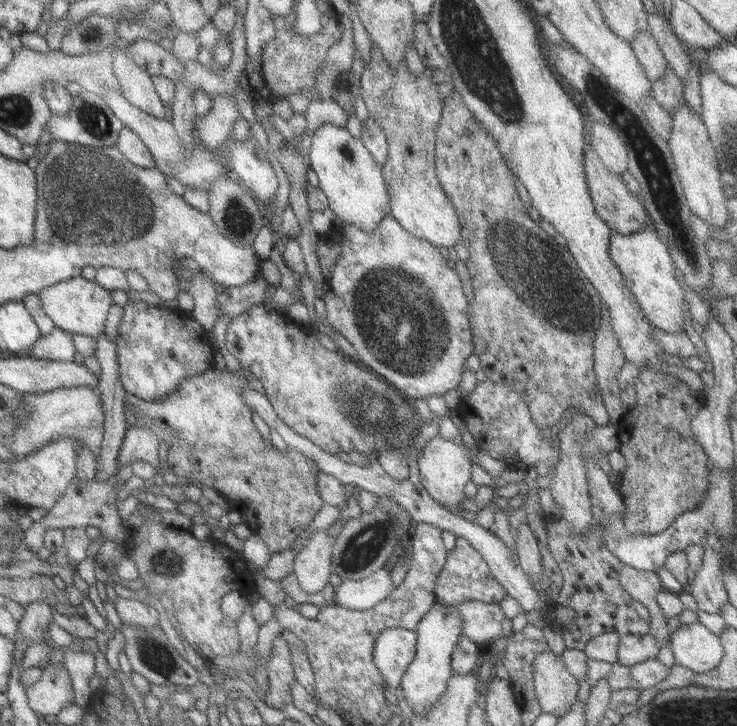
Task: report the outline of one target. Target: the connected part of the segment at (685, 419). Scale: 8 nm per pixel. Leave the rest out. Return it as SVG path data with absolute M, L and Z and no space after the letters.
M656 370L639 372L632 387L635 404L616 425L625 469L616 479L615 490L626 507L624 530L633 535L657 534L677 515L695 507L707 490L708 460L690 431L691 417L703 406L705 393L692 392L677 377L667 378Z

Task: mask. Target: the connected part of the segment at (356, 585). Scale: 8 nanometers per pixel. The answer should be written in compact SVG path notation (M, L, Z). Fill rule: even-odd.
M380 567L370 572L365 578L341 579L341 583L334 587L335 604L341 606L341 608L347 608L347 610L367 610L375 606L375 603L387 597L393 588L394 586L391 584L391 578L389 578L389 571Z

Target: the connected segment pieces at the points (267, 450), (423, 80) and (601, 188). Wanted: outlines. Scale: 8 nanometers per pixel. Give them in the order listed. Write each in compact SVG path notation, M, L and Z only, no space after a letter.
M212 367L198 376L185 378L175 391L157 402L145 402L131 394L125 394L123 402L137 407L145 419L163 421L171 429L173 442L169 444L166 454L169 471L176 478L183 477L186 484L207 486L225 498L229 510L239 513L242 523L269 549L271 555L259 573L269 580L281 580L292 572L294 556L290 546L297 534L312 522L323 503L315 480L319 468L311 458L301 456L301 452L286 448L286 452L281 453L271 446L269 440L259 436L253 426L251 412L241 397L243 390L249 388L246 377L247 372L242 376L239 372L221 372Z
M371 44L369 62L363 67L359 77L360 97L365 104L367 114L385 135L386 159L380 166L387 194L389 195L387 214L391 215L403 230L415 236L419 240L424 240L428 244L437 248L454 248L460 243L460 226L455 214L453 204L449 198L443 194L441 186L435 176L435 129L439 124L442 111L442 99L436 92L437 83L433 83L433 68L423 66L421 74L411 74L405 66L405 62L397 64L395 70L383 60L383 56Z
M588 142L583 145L583 174L585 174L585 182L587 182L587 190L589 190L595 214L609 226L611 231L629 235L649 226L648 215L639 198L627 190L620 175L613 174L603 166L603 162L597 158L597 154L593 152Z

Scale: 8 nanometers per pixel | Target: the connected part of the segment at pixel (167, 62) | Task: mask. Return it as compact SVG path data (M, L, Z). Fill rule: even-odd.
M138 39L136 42L129 43L129 47L123 47L125 55L131 58L131 61L147 71L151 77L161 75L165 76L174 83L181 78L183 65L173 58L167 50L163 50L157 41L151 43L144 39Z

